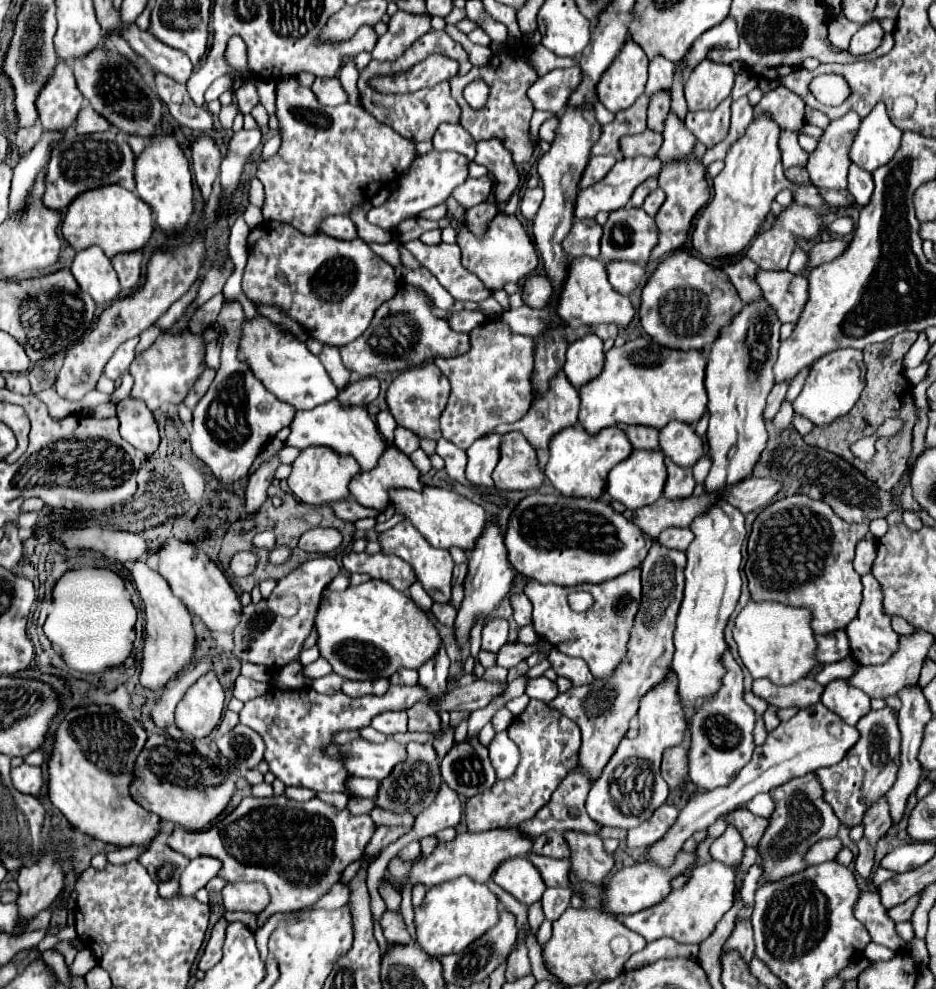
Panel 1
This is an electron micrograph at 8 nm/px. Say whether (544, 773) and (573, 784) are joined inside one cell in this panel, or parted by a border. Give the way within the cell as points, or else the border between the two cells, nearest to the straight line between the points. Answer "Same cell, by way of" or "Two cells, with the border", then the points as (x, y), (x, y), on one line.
Two cells, with the border (537, 813), (549, 803), (553, 792), (565, 779), (566, 773), (569, 773), (570, 769), (574, 769), (574, 765), (577, 765), (579, 762)

